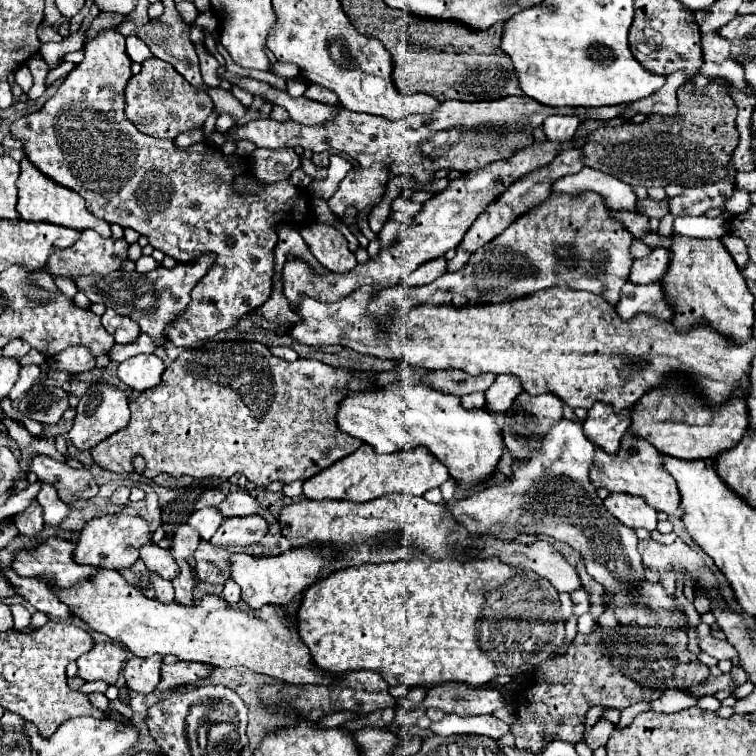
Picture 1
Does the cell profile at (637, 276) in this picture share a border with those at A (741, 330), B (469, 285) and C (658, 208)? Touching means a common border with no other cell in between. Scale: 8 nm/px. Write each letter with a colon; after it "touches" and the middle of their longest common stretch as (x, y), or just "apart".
A: touches (669, 263)
B: touches (629, 269)
C: apart

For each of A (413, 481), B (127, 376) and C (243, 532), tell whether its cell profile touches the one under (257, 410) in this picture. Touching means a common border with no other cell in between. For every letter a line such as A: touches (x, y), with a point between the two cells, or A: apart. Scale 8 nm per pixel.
A: touches (333, 463)
B: touches (158, 383)
C: apart

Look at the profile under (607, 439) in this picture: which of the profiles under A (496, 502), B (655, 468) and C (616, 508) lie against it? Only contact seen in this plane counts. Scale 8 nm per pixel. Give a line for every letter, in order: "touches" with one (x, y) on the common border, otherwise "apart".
A: touches (585, 435)
B: touches (618, 447)
C: apart

